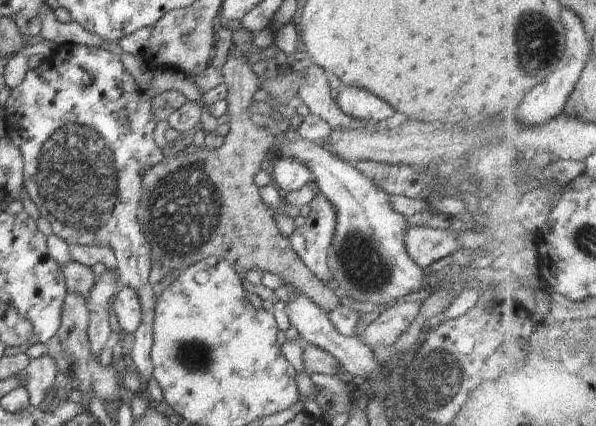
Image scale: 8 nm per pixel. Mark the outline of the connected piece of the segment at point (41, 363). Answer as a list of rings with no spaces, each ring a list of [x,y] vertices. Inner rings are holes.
[[[47,354],[32,359],[24,372],[25,388],[29,395],[30,405],[42,408],[48,392],[54,387],[57,375],[56,364]]]

